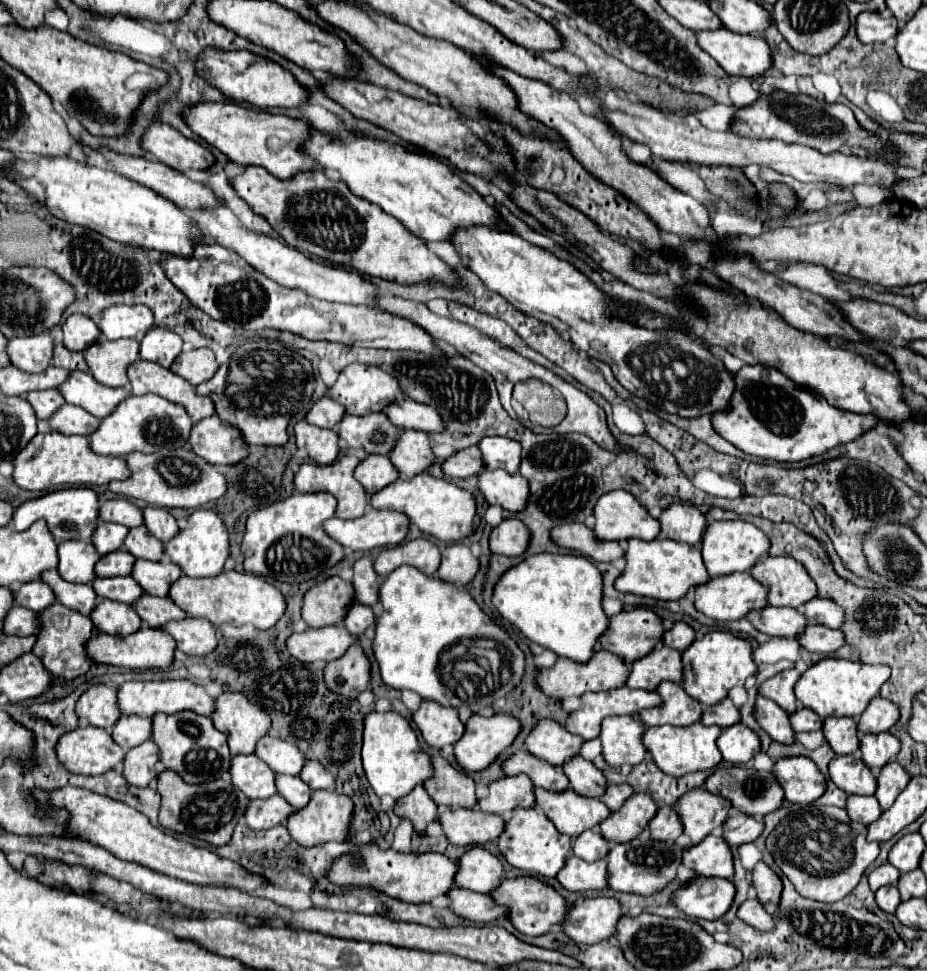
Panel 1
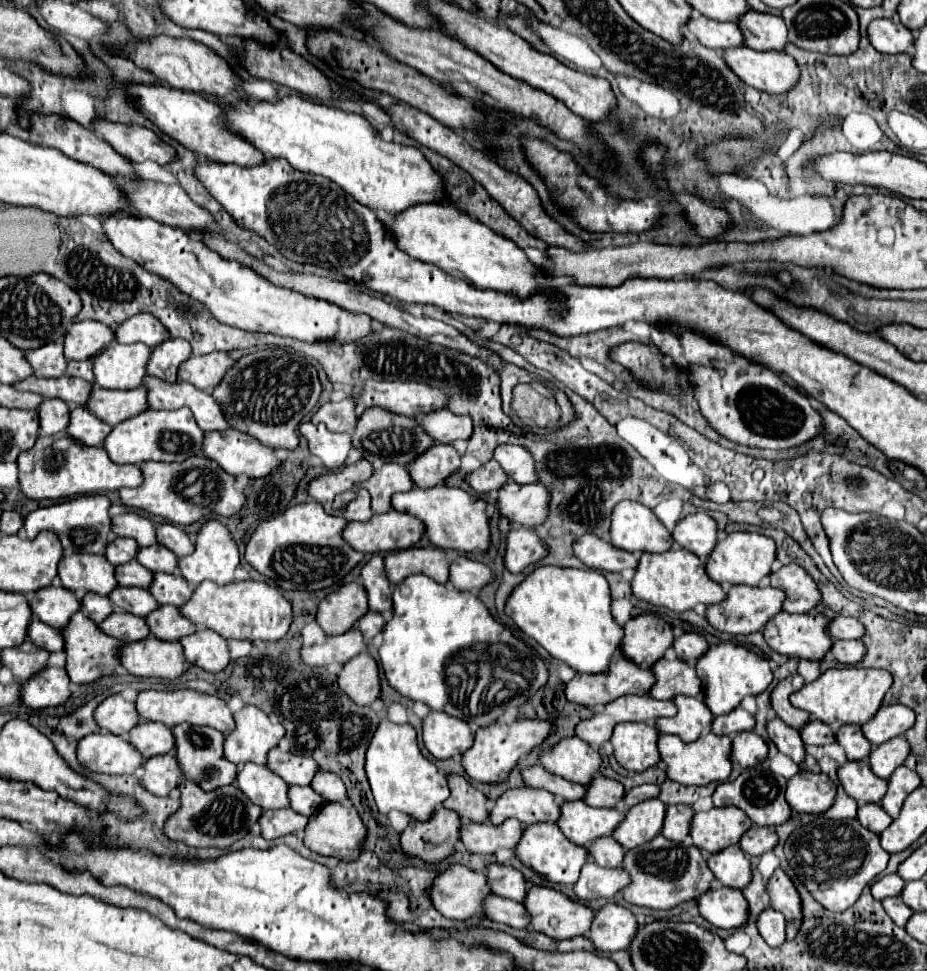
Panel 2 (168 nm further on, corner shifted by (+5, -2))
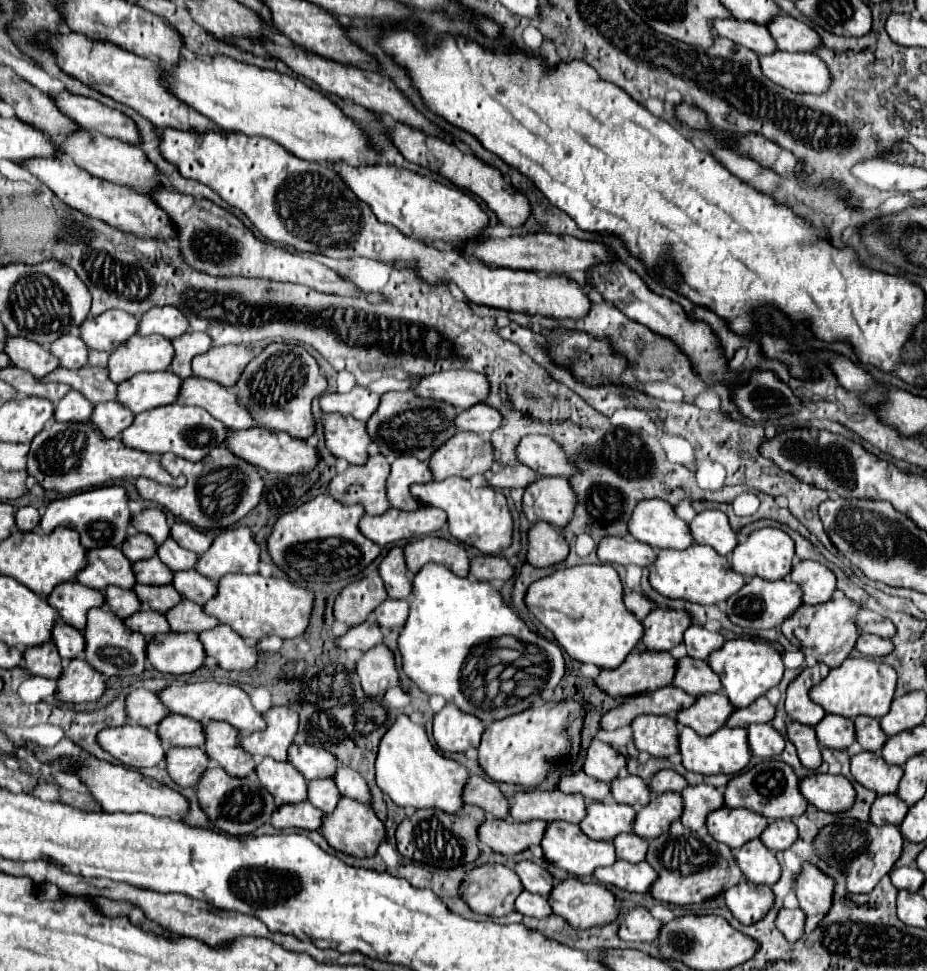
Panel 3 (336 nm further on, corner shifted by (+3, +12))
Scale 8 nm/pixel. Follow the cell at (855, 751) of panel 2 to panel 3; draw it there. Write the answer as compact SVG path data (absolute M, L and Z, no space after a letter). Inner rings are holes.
M854 718L854 726L856 726L856 742L864 748L864 750L880 750L886 742L886 734L882 734L882 728L878 724L878 720L874 718Z

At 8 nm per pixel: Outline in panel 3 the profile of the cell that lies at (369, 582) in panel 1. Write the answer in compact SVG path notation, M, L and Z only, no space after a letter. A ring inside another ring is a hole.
M394 546L388 550L388 554L382 558L378 566L380 578L384 580L386 592L390 598L406 600L412 592L412 582L408 578L408 570L404 564L404 554L400 546Z

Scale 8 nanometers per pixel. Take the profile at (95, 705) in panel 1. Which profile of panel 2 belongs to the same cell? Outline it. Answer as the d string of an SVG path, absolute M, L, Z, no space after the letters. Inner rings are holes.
M114 694L96 708L96 722L100 730L126 736L136 724L140 724L140 716L134 702L126 702L120 694Z

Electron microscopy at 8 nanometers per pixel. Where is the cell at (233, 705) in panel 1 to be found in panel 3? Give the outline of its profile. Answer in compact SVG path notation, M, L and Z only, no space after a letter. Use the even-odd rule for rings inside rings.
M272 706L262 716L266 730L240 734L240 746L256 760L266 756L274 760L286 760L286 750L298 730L298 714L290 706Z

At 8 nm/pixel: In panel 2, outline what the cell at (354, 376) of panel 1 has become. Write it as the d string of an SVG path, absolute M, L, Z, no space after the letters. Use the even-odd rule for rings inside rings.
M366 380L364 392L356 398L358 408L382 406L400 416L418 416L442 410L448 404L448 394L420 382L380 382Z

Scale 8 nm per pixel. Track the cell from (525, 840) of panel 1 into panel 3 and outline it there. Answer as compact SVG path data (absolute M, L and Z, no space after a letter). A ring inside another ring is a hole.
M548 822L546 834L544 834L540 846L544 850L544 858L550 864L554 864L574 876L588 876L598 866L610 866L616 860L612 842L594 842L586 834L582 834L582 830L578 826L574 826L572 822Z

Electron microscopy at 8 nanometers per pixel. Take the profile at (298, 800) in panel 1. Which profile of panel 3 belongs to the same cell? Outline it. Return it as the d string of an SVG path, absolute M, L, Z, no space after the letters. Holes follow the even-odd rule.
M318 778L308 782L308 800L322 812L332 812L340 800L340 792L332 778Z

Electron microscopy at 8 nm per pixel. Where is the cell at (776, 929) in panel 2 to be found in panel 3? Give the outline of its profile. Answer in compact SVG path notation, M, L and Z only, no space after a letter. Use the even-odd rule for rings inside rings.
M780 908L776 916L776 928L784 934L788 942L796 942L802 936L804 914L800 908Z

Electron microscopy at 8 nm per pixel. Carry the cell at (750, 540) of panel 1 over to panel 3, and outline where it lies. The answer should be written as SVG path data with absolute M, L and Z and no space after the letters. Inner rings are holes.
M760 528L754 530L744 542L740 542L730 554L730 566L734 572L740 572L746 578L760 576L764 580L780 580L792 568L794 558L794 542L792 538L780 528Z

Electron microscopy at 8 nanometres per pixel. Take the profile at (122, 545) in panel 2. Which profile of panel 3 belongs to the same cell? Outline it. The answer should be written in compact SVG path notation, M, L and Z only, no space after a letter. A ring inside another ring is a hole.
M132 534L126 538L126 542L122 542L120 550L126 554L126 558L130 558L130 562L136 562L152 558L156 554L156 542L152 542L152 538L146 534Z

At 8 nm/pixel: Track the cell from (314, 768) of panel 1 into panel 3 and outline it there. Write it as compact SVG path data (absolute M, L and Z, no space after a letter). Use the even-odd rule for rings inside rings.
M338 766L338 774L334 774L334 782L336 782L342 796L350 796L350 798L364 802L364 804L370 802L370 792L368 792L366 782L354 770L350 770L346 766Z

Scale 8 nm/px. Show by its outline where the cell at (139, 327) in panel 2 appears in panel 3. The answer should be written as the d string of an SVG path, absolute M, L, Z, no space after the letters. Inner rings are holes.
M156 306L150 308L138 322L138 334L160 334L168 340L184 334L188 330L186 316L174 306Z

